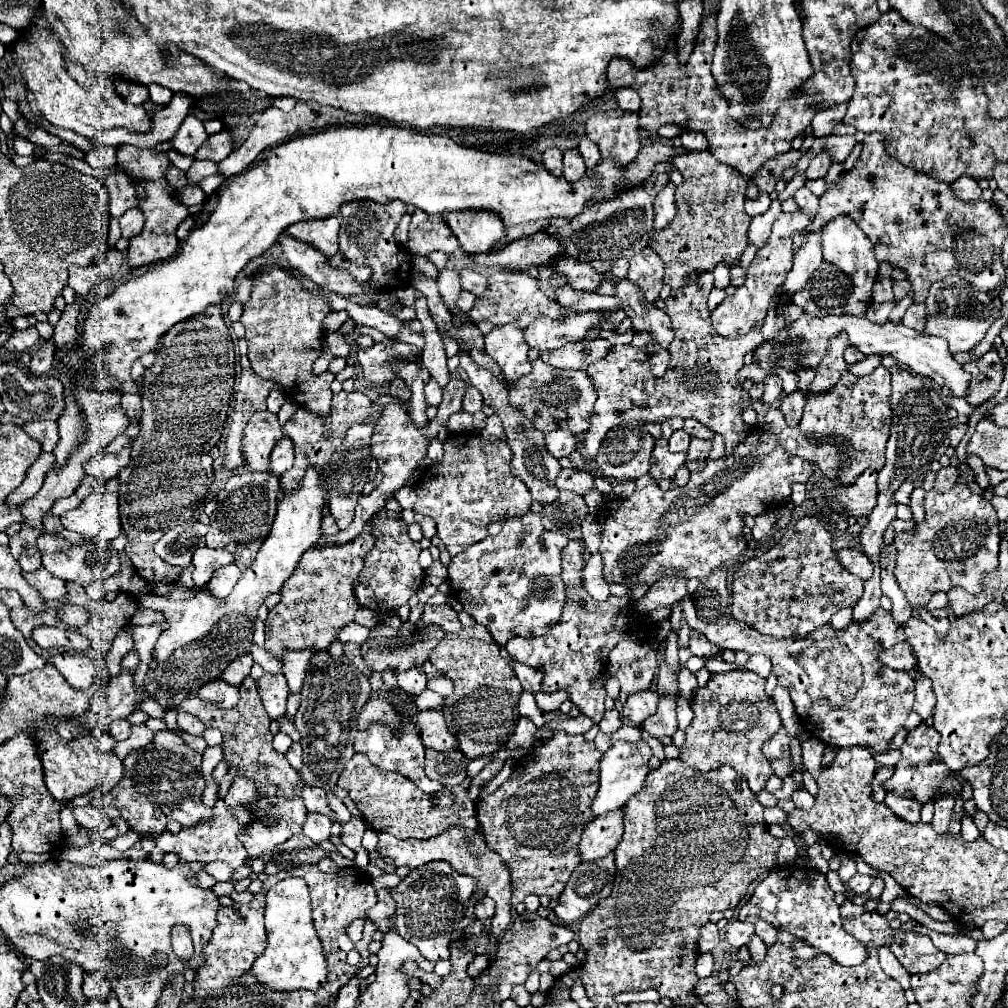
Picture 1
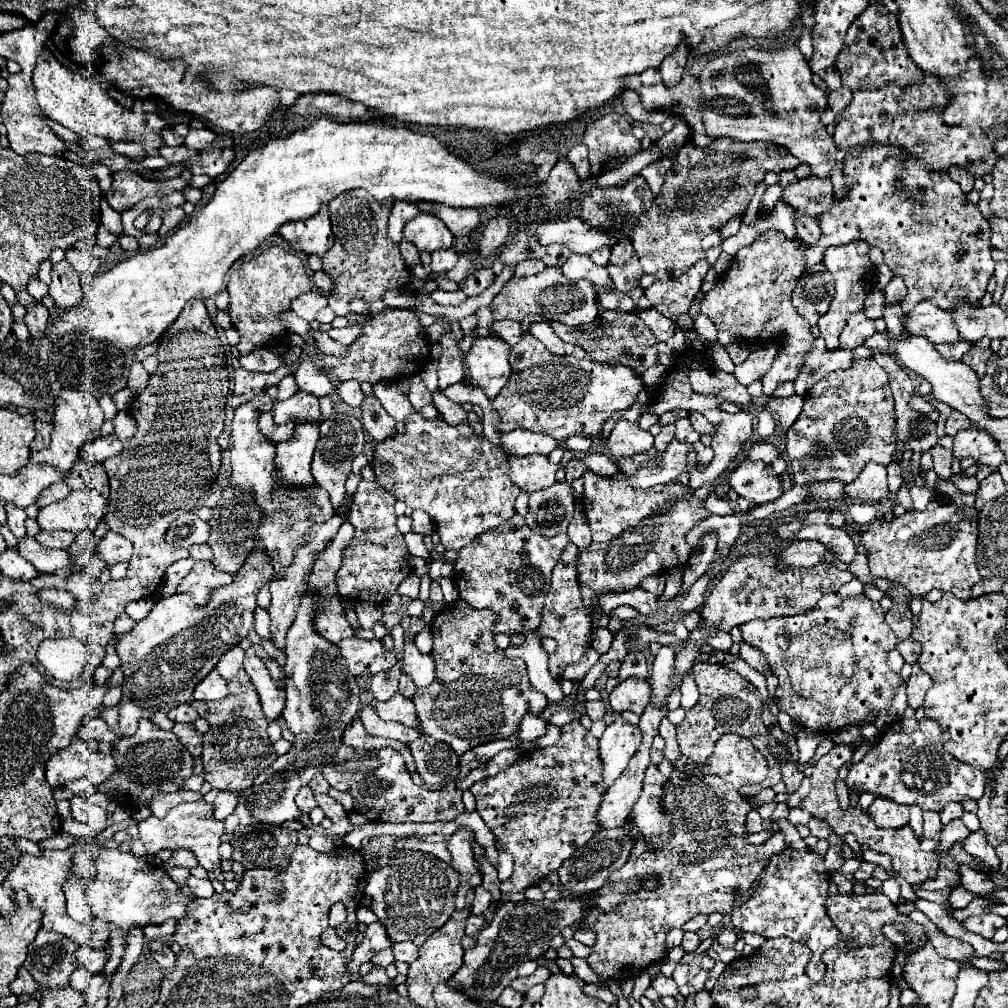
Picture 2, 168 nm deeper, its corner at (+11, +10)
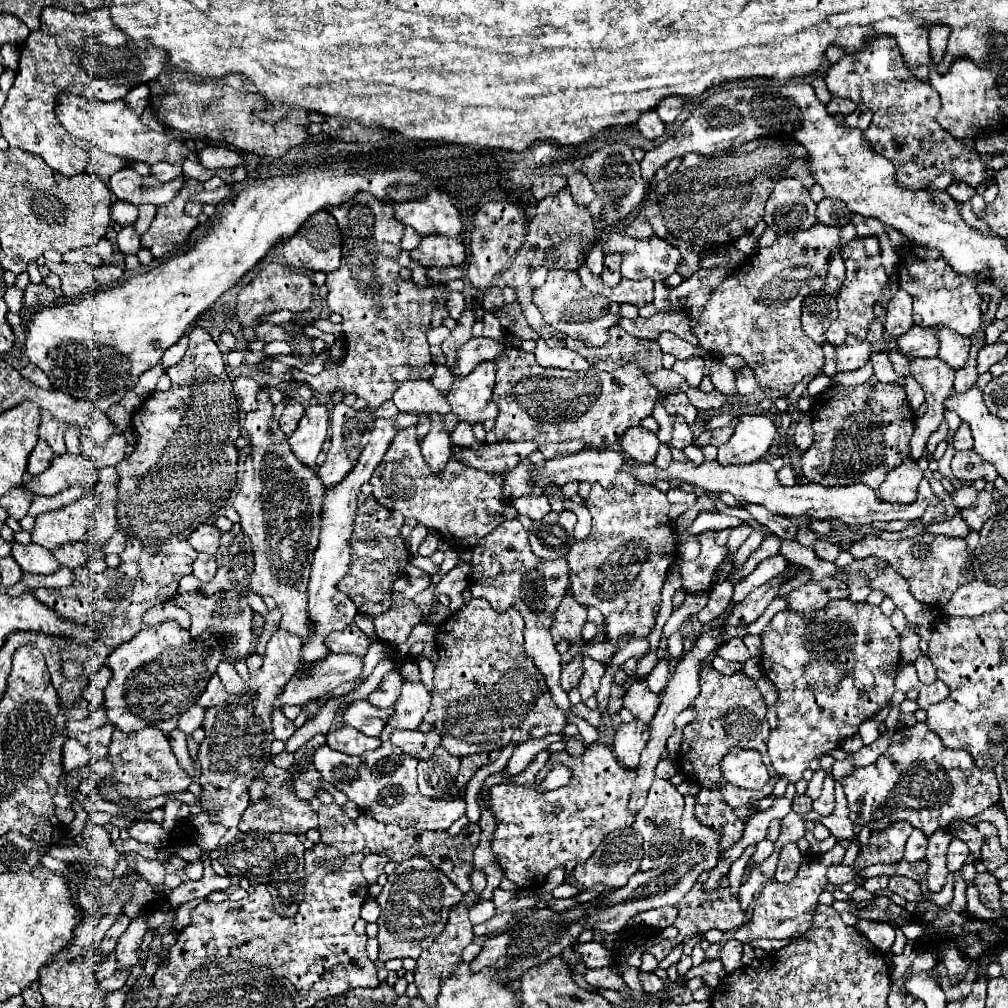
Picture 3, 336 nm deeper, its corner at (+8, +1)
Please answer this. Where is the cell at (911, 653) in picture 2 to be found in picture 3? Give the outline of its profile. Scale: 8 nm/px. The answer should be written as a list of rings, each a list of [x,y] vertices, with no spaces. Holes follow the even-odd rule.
[[[919,656],[917,662],[915,662],[915,668],[917,668],[917,674],[919,674],[919,680],[923,684],[933,684],[937,680],[935,676],[935,666],[933,662],[927,658],[927,656]]]

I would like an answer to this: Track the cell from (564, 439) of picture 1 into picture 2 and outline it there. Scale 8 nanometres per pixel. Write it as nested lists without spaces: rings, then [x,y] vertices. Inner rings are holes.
[[[514,429],[502,435],[502,445],[512,455],[550,455],[550,451],[558,447],[558,441],[554,437],[548,437],[548,433]]]

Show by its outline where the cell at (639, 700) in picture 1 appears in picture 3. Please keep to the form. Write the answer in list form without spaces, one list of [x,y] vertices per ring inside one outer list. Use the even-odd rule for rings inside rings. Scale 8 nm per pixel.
[[[635,682],[623,698],[623,706],[629,712],[633,712],[635,718],[643,720],[645,724],[649,724],[653,720],[657,708],[659,708],[659,702],[661,702],[661,696],[653,694],[645,682]]]

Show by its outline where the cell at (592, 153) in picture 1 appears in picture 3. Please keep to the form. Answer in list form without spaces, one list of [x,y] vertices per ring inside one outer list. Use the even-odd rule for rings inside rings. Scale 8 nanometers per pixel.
[[[575,172],[567,178],[567,188],[579,206],[589,206],[595,200],[595,190],[583,172]]]

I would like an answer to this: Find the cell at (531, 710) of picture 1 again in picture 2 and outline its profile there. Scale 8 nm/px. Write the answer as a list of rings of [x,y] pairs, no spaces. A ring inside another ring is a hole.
[[[528,713],[520,723],[520,741],[534,741],[536,737],[546,733],[546,721],[534,713]]]

